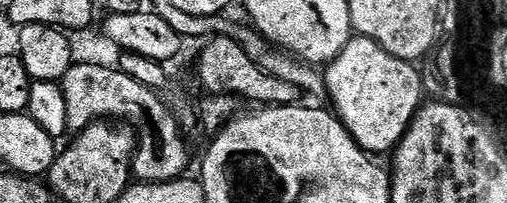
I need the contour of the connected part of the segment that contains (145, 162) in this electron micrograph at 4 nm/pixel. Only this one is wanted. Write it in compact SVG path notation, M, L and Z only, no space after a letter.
M74 64L67 70L67 74L59 82L63 90L63 98L67 98L67 126L69 132L76 134L82 132L88 124L98 122L124 122L135 133L137 138L137 151L133 154L132 175L138 181L147 184L162 184L172 180L182 179L189 168L189 148L185 145L183 129L177 123L172 107L168 108L163 101L157 100L158 93L154 89L143 86L143 82L135 82L127 74L123 74L120 67L107 69L102 66Z

